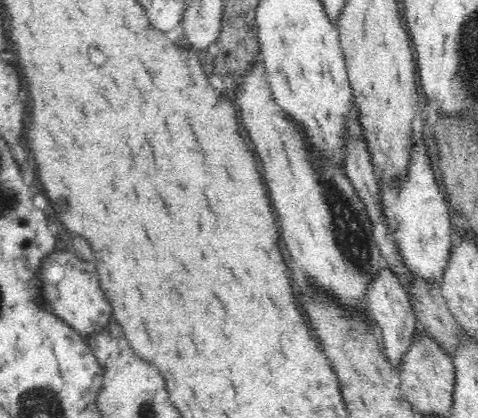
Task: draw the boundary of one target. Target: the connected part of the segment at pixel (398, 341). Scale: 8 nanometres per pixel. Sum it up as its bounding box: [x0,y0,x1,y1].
[366,267,417,368]

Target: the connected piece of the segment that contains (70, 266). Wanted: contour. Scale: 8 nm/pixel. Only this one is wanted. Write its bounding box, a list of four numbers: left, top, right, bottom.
[38,251,112,337]

